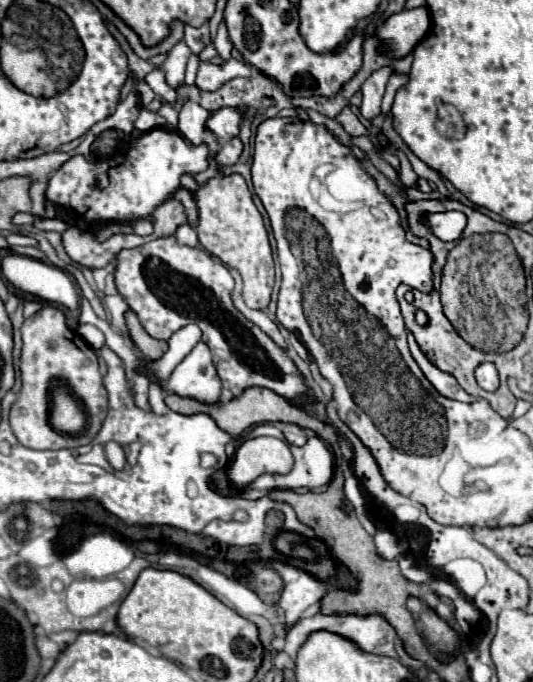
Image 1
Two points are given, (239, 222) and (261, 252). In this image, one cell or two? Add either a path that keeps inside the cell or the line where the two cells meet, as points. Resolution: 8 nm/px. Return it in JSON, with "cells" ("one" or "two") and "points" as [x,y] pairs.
{"cells":"one","points":[[255,232],[263,247]]}

